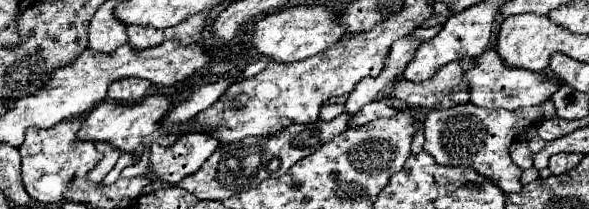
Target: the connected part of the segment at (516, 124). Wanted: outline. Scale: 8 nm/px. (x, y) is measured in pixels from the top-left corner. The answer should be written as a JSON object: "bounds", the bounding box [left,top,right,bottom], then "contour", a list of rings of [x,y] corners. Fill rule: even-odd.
{"bounds":[423,99,555,193],"contour":[[[551,99],[527,109],[483,109],[477,105],[457,105],[451,109],[429,111],[423,123],[425,131],[425,151],[435,157],[439,165],[467,165],[475,169],[479,175],[491,179],[505,193],[515,193],[521,189],[521,169],[509,157],[509,145],[531,125],[531,121],[539,121],[547,115],[555,115],[555,107],[551,107]]]}

